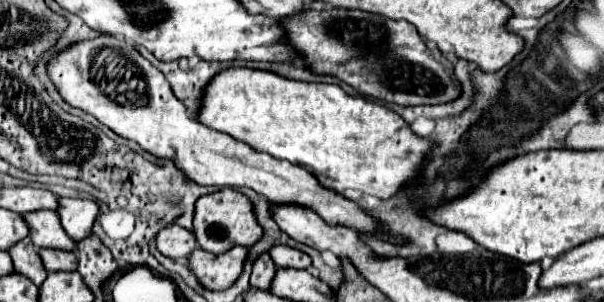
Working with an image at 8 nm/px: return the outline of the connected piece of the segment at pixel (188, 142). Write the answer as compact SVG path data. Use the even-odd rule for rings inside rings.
M100 34L96 38L80 40L64 48L62 52L56 52L46 62L46 72L52 84L56 86L58 94L66 104L72 108L80 108L88 114L92 114L100 124L108 126L118 136L138 142L146 152L150 152L156 158L166 158L176 164L178 170L182 170L190 180L196 184L224 184L230 188L252 188L256 194L264 196L272 204L302 204L312 210L316 210L326 222L330 224L342 224L350 226L358 232L374 232L376 220L370 218L364 210L360 210L352 200L344 198L338 192L332 192L318 184L318 180L308 174L308 170L302 170L302 166L294 166L286 160L272 158L270 154L262 154L252 150L248 144L238 142L230 138L228 134L222 134L218 130L212 130L208 126L202 126L196 122L188 112L186 106L174 96L170 84L166 82L164 74L154 68L132 44L128 44L124 38L112 36L112 34Z

